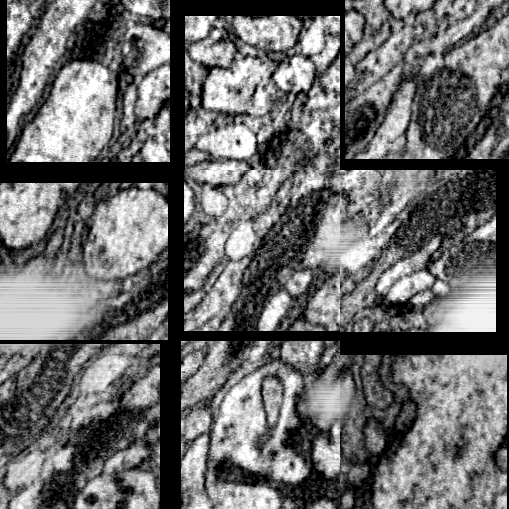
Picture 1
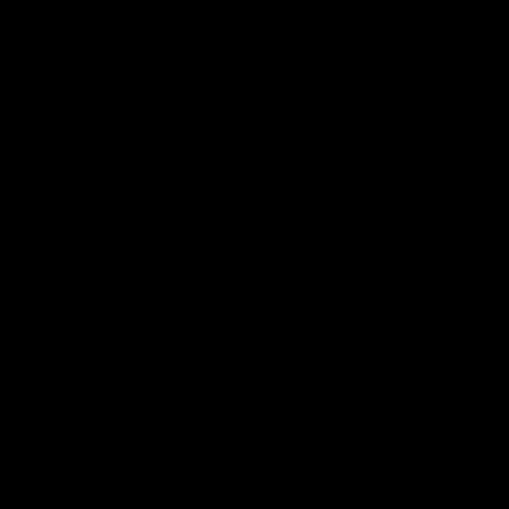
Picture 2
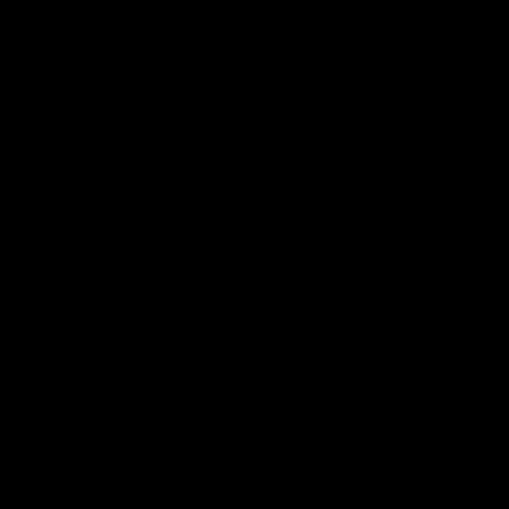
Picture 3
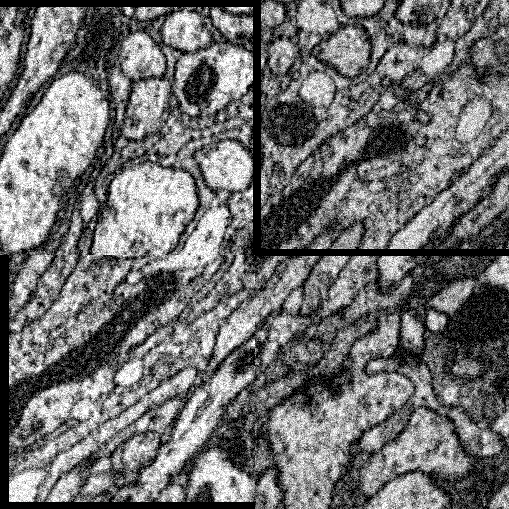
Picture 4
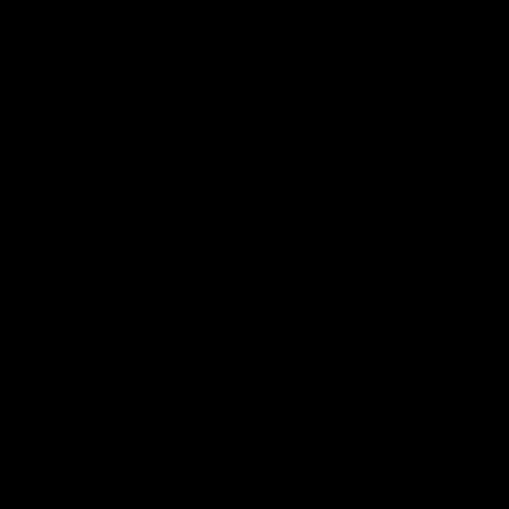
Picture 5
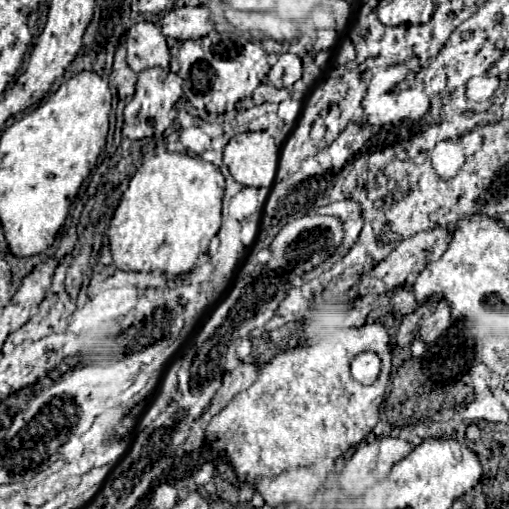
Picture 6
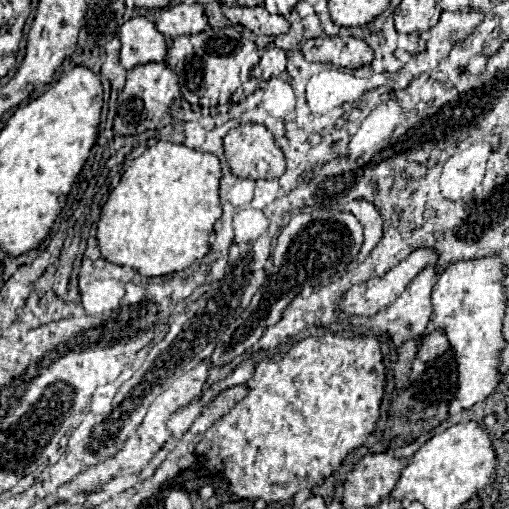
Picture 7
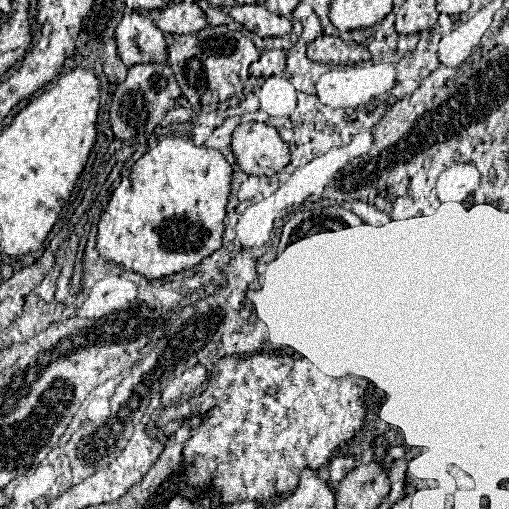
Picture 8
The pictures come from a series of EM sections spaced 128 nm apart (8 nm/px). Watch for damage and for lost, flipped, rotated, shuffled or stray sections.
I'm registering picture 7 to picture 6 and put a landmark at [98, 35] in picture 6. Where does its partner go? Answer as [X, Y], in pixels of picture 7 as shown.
[91, 31]

